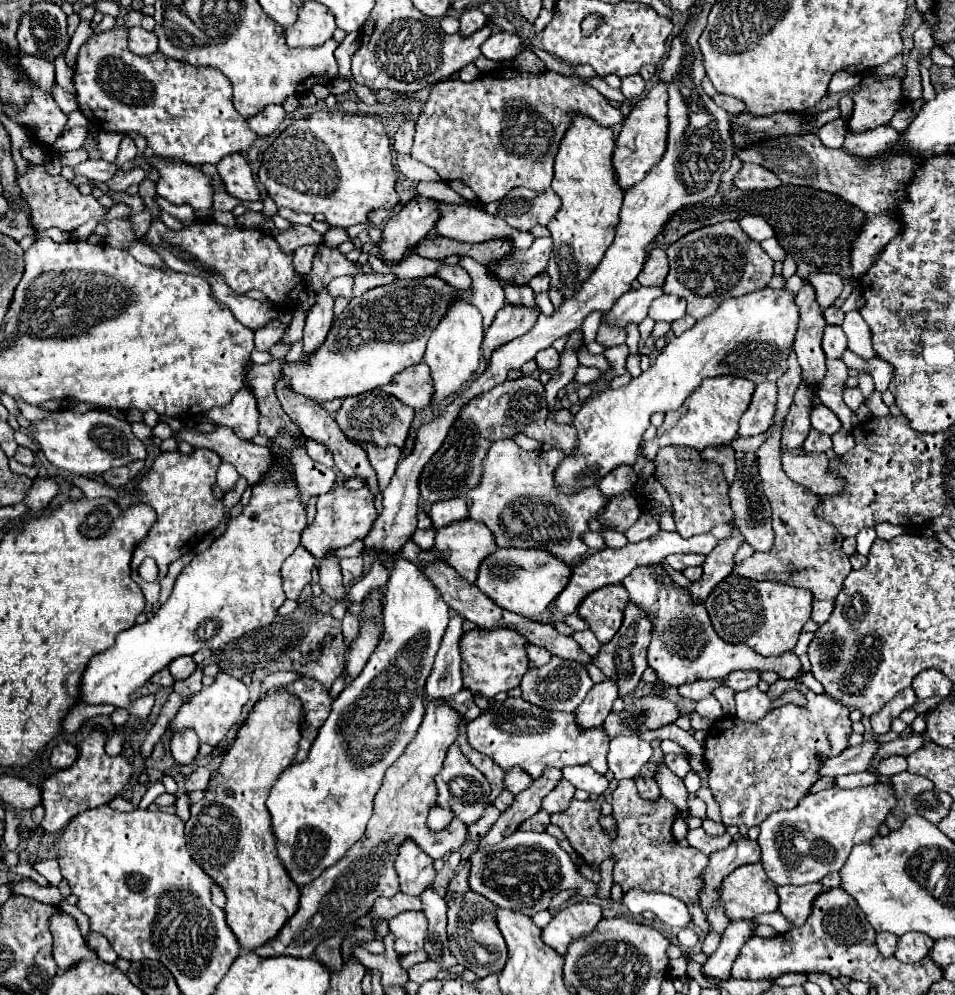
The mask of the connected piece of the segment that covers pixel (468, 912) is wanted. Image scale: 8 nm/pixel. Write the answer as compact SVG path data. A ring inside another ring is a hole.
M464 892L464 894L452 894L448 900L448 948L452 956L462 964L464 968L472 970L478 978L484 978L492 972L500 972L506 964L506 942L496 928L496 904L488 902L478 892ZM478 944L492 954L490 962L478 960Z

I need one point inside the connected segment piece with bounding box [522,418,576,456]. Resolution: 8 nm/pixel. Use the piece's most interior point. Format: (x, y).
(561, 436)

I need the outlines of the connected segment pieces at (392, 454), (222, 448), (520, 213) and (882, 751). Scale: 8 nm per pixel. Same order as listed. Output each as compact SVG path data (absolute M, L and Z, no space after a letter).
M360 442L360 446L366 450L368 460L372 464L372 468L378 474L378 482L380 482L380 490L384 490L390 482L390 478L394 476L396 464L400 460L400 448L398 446L388 446L388 448L376 448L374 444L368 442Z
M218 426L212 432L198 432L198 430L182 430L176 432L174 438L186 440L194 448L210 448L212 452L220 452L220 456L234 464L238 474L248 478L248 488L242 496L242 504L248 504L250 490L270 468L272 468L272 452L266 446L256 446L252 442L240 440L230 428Z
M514 188L504 200L492 202L486 210L500 216L510 226L530 230L536 224L546 226L560 208L560 196L548 188L548 192L530 192L530 188Z
M918 734L918 736L906 736L906 738L896 738L892 742L886 742L878 748L876 752L876 758L872 760L868 772L876 772L876 764L880 764L880 760L892 756L892 754L902 754L902 756L908 756L912 752L916 752L916 748L920 748L924 744L924 736Z

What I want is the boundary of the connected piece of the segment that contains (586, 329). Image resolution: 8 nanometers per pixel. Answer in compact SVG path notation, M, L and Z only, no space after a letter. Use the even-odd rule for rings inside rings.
M591 312L586 317L581 327L585 344L589 344L596 340L597 332L603 317L604 313L602 314L601 312Z

